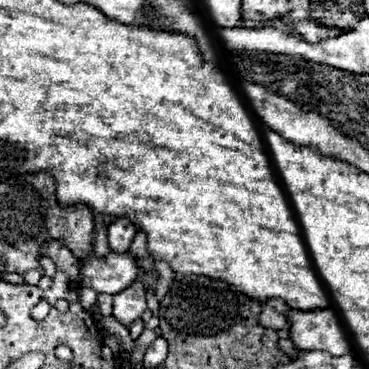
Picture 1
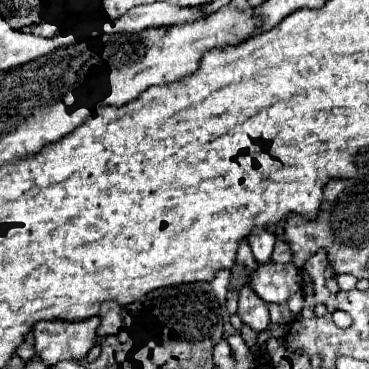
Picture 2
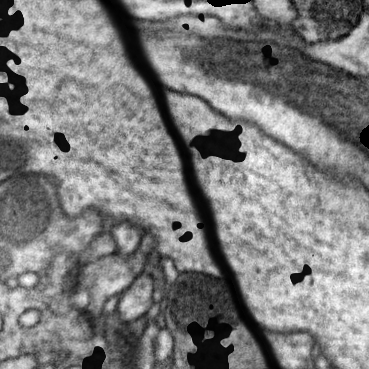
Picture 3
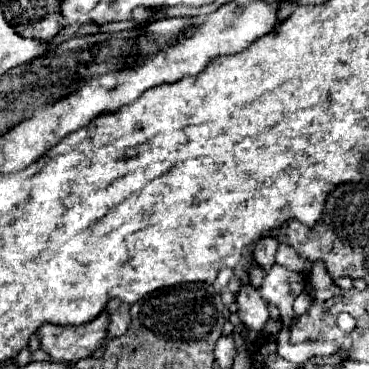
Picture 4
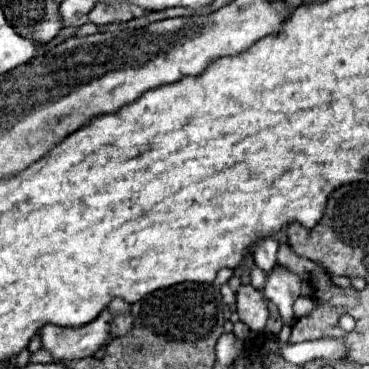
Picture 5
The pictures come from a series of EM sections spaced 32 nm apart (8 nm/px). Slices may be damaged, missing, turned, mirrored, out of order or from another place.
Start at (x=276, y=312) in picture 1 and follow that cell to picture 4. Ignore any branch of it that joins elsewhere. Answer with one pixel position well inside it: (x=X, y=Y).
(x=119, y=324)

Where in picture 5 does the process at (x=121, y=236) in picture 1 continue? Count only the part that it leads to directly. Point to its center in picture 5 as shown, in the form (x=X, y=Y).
(x=266, y=255)

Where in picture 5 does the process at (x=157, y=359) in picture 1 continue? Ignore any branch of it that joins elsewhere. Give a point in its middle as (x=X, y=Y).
(x=230, y=348)

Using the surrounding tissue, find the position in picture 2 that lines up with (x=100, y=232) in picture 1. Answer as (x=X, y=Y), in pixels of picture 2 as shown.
(x=278, y=237)

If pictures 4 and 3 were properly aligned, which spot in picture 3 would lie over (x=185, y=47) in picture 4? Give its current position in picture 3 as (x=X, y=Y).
(x=159, y=59)

